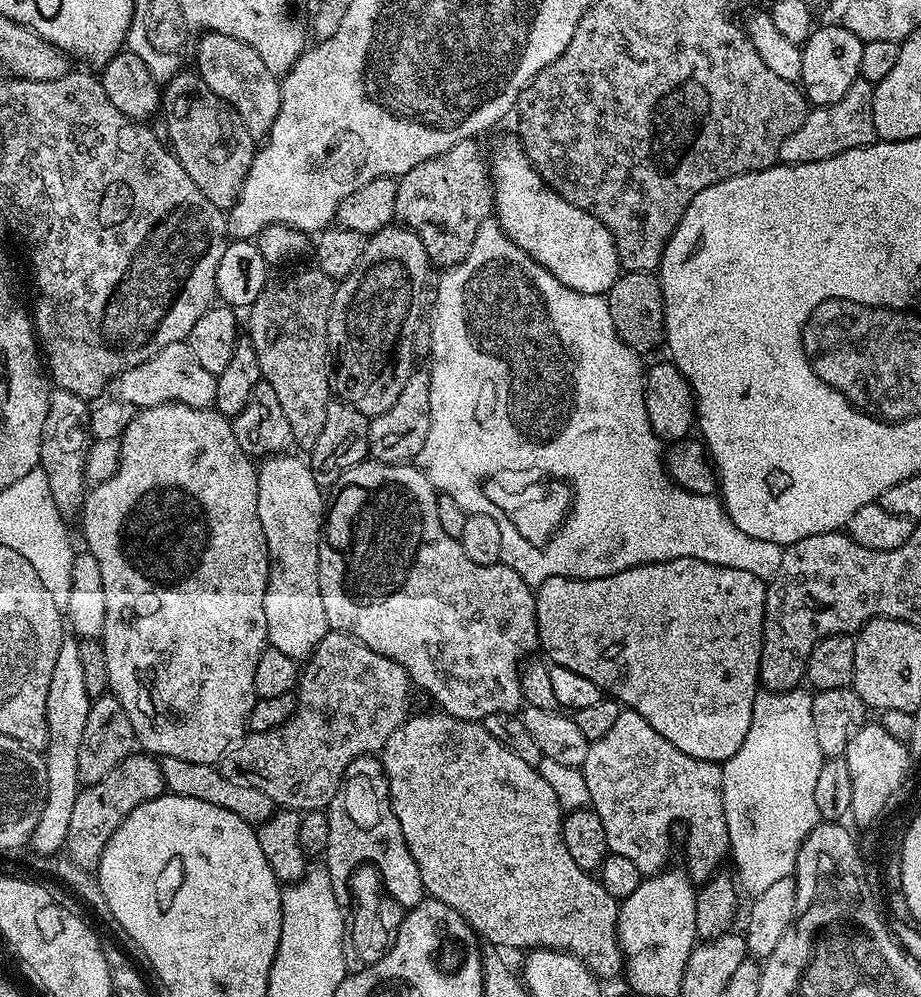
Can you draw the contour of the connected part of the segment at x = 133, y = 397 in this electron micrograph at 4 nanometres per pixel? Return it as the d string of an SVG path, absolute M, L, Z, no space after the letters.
M185 341L171 342L158 354L112 379L111 399L130 402L137 408L153 408L159 404L185 404L195 408L212 408L216 402L216 377L194 358Z

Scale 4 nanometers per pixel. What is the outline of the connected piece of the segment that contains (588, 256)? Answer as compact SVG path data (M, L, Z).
M515 135L502 137L492 156L490 152L490 176L494 181L494 219L500 229L527 256L550 270L562 286L582 294L607 294L622 271L610 230L548 187Z

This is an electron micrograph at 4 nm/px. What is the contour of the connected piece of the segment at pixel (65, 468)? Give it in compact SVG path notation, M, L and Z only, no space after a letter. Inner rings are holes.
M61 388L49 391L48 413L46 426L42 426L42 446L38 466L46 474L46 482L50 482L50 494L54 494L54 506L58 506L60 515L65 518L71 518L75 512L77 515L84 506L86 495L84 467L90 445L89 411L89 401L82 399L78 394L70 394Z

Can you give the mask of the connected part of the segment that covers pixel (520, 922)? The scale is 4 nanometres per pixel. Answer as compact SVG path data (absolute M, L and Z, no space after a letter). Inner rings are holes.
M431 710L421 716L409 715L390 738L386 738L386 746L382 753L384 772L388 776L388 793L394 814L402 826L402 838L414 854L414 862L418 862L418 874L422 874L424 891L431 899L446 902L450 910L458 910L468 925L476 931L489 945L497 949L524 948L523 950L535 950L537 948L555 948L557 952L569 952L576 956L585 966L592 971L601 981L612 980L616 975L623 973L626 968L625 954L620 947L620 938L616 923L620 921L620 904L601 886L599 879L593 873L582 870L574 858L570 858L570 850L566 850L566 842L562 838L562 809L558 798L554 794L550 782L542 778L539 767L534 764L522 762L518 754L506 750L494 734L490 734L484 728L483 723L469 722L454 718L448 712Z

